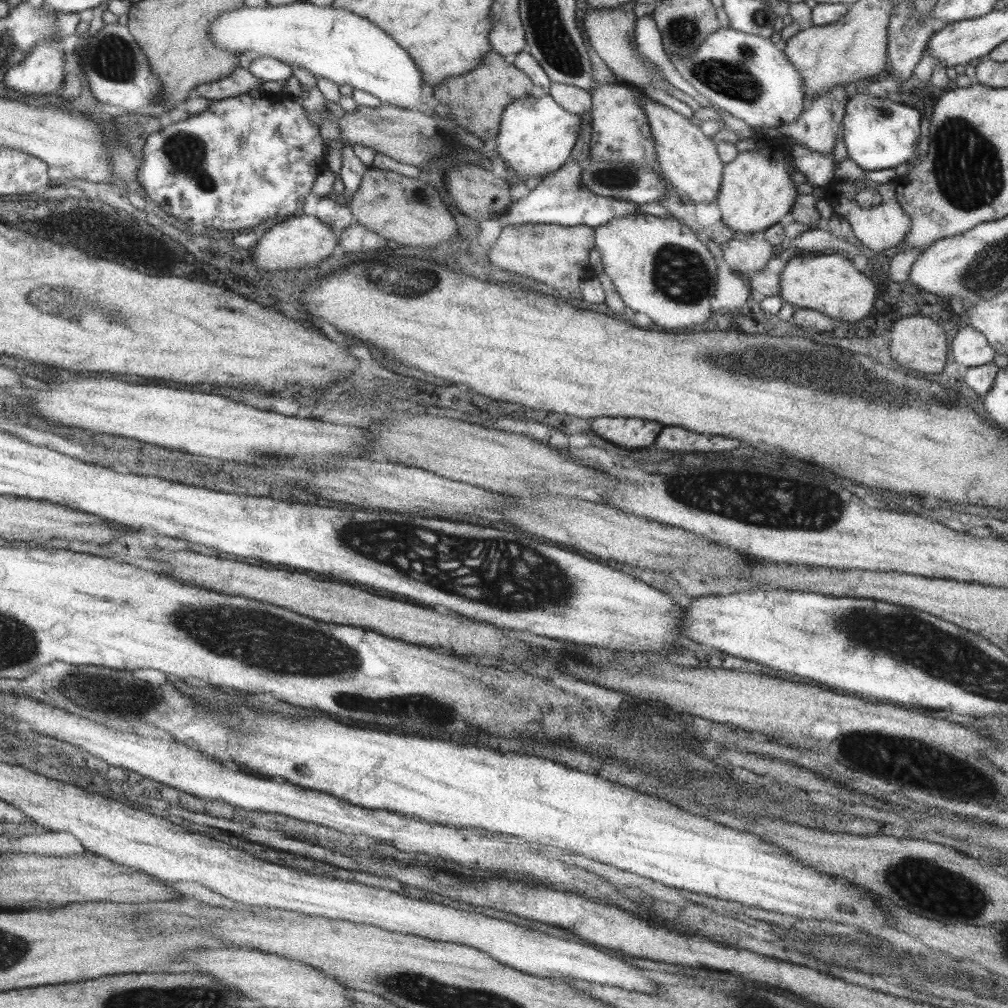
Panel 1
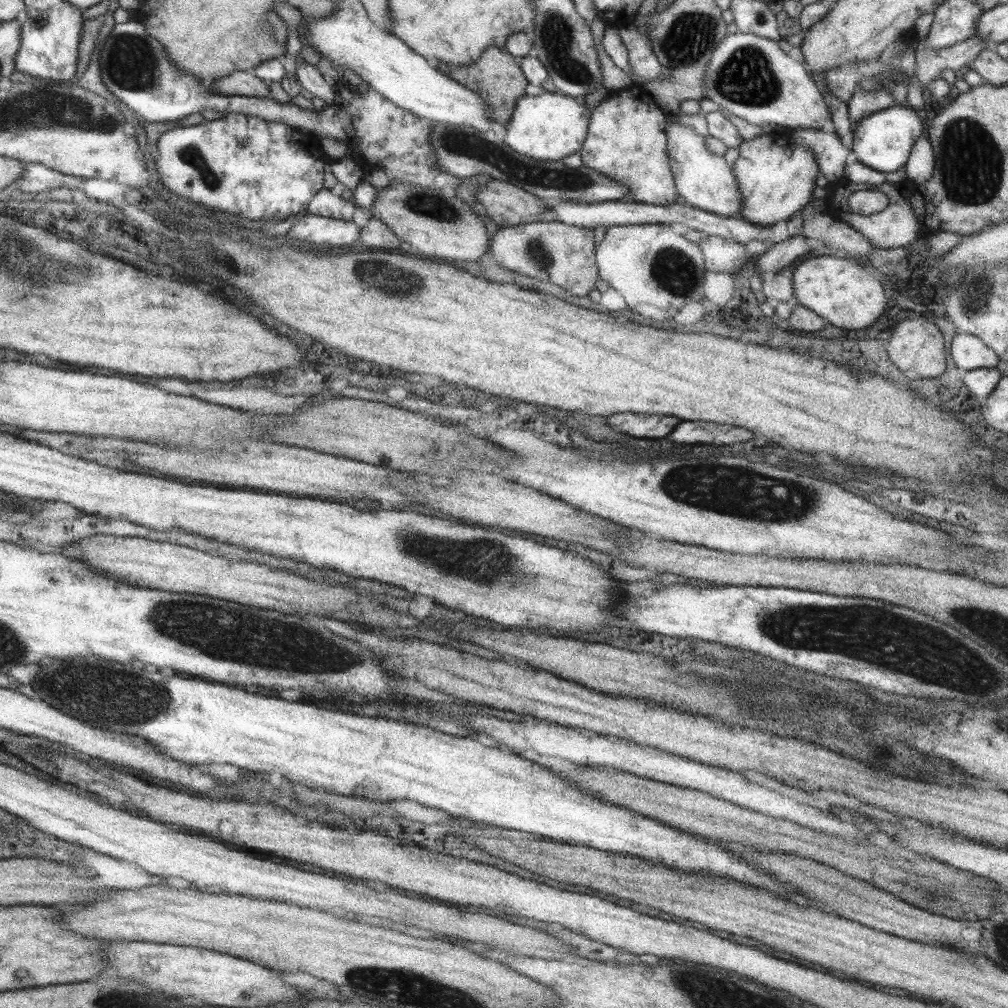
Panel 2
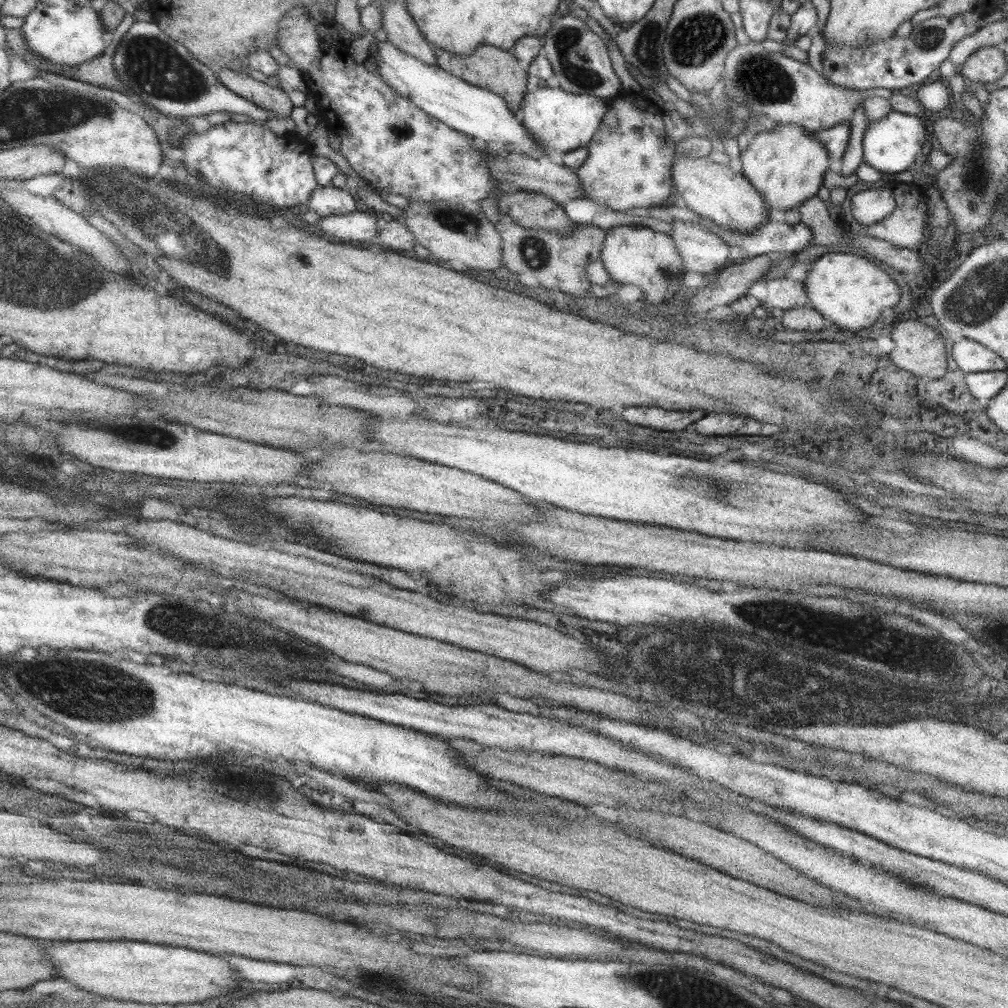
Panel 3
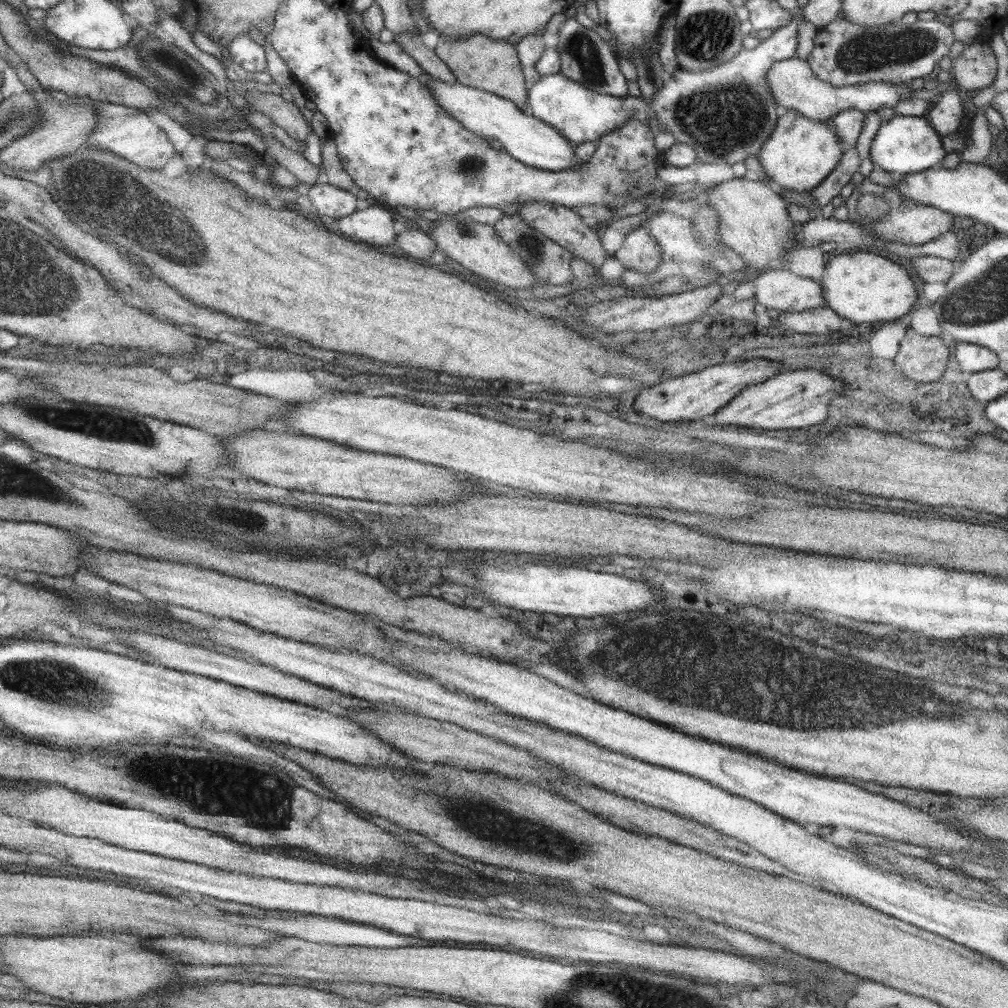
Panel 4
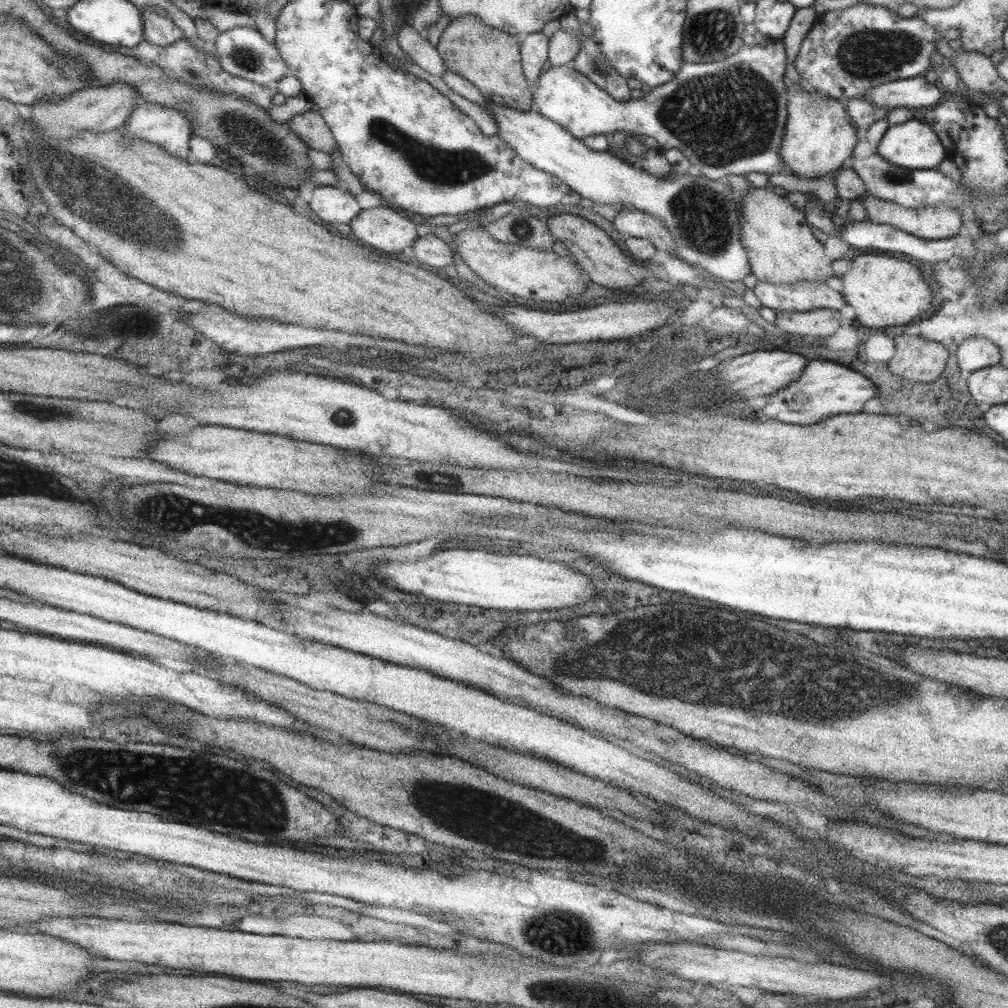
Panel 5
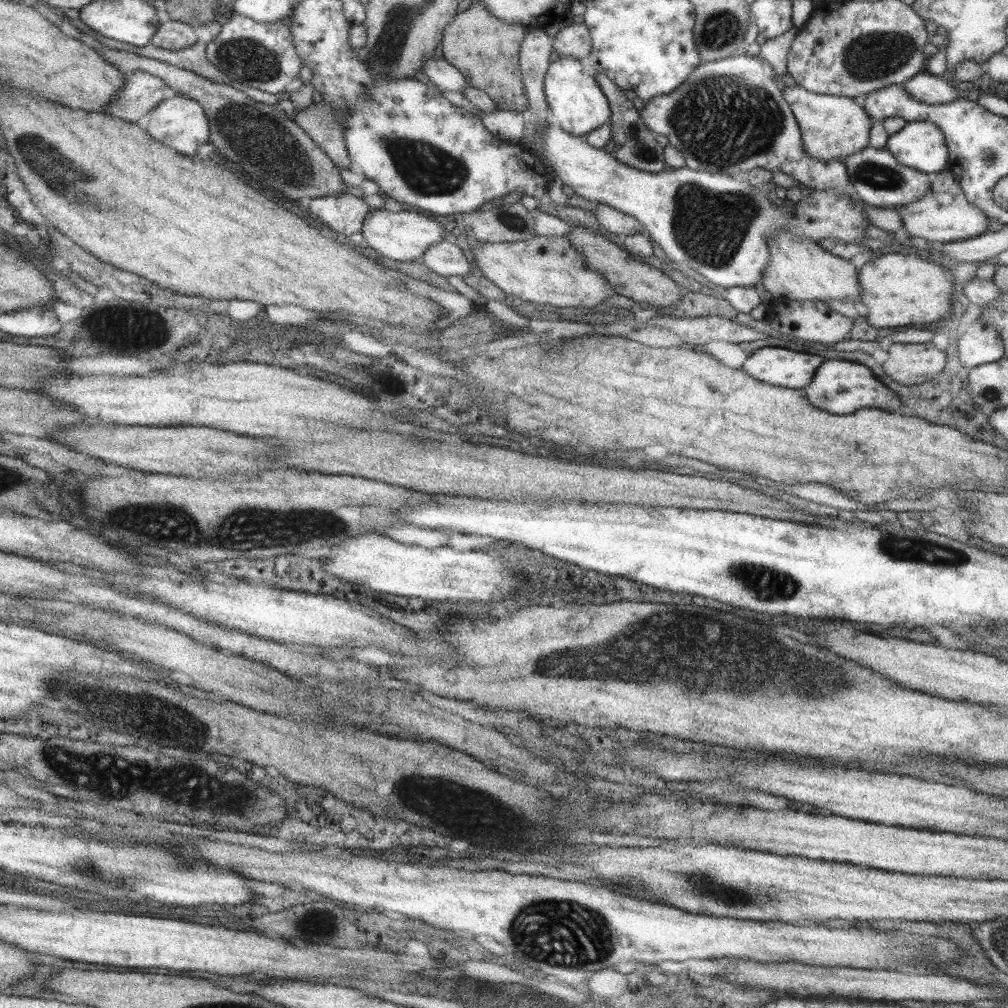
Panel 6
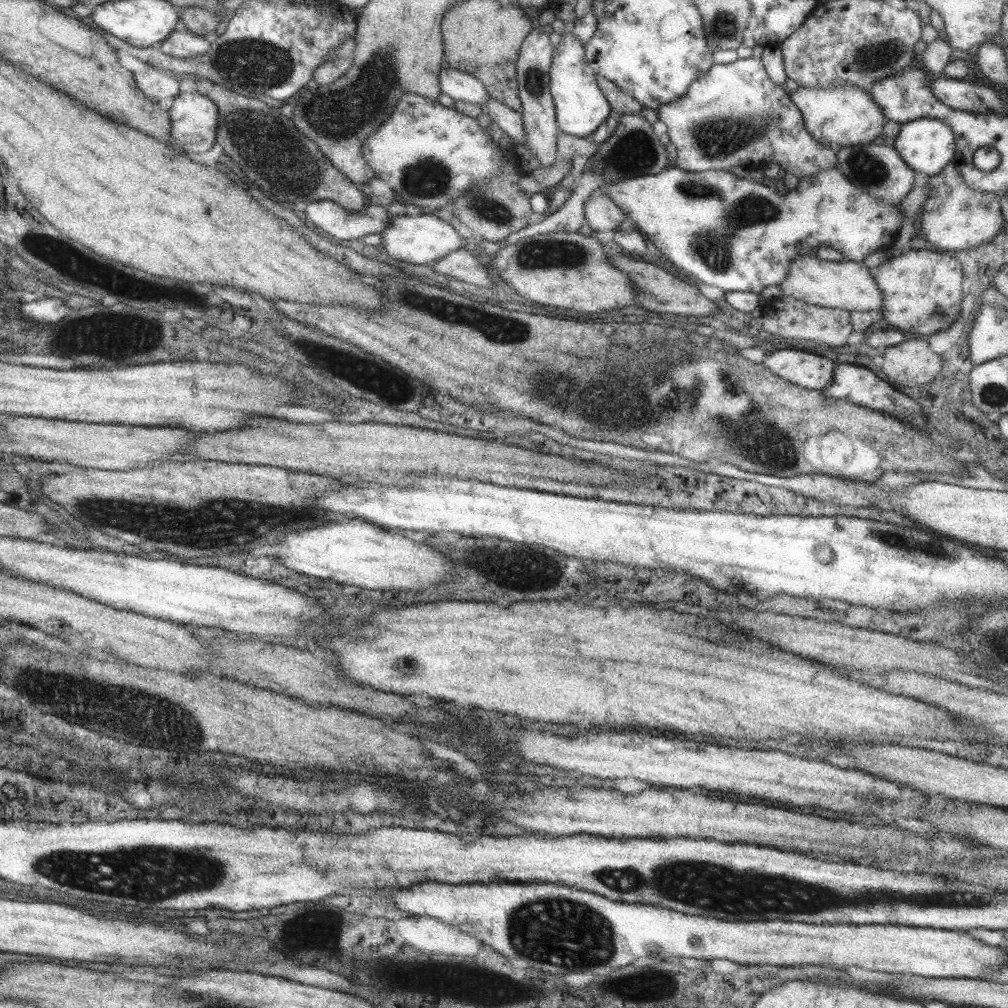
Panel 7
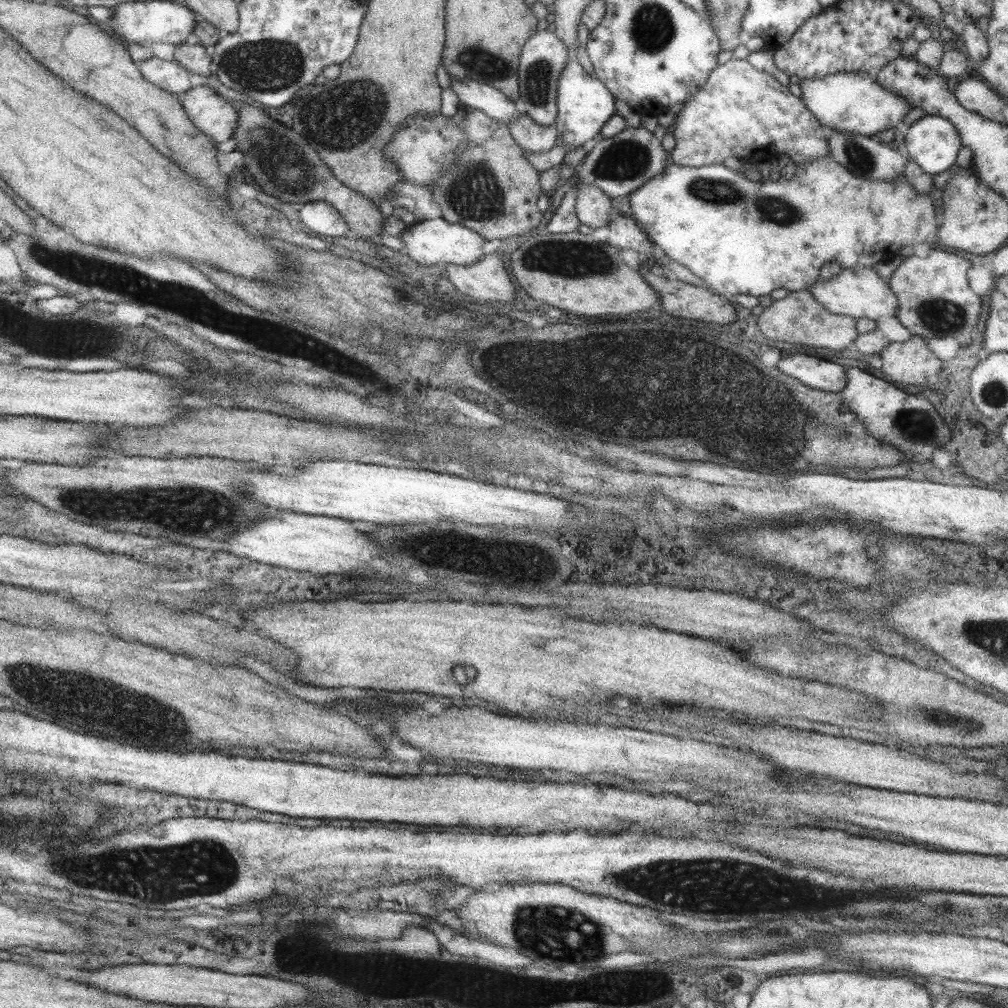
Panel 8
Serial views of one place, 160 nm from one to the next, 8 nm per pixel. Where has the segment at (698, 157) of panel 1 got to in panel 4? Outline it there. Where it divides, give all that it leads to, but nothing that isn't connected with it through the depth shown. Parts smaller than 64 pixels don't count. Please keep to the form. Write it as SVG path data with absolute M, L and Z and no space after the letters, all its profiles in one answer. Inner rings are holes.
M734 177L709 186L702 194L702 199L717 213L720 242L759 272L768 271L770 261L779 259L783 252L795 247L792 240L797 225L791 223L788 217L788 204L769 189L765 180L753 181L745 177Z

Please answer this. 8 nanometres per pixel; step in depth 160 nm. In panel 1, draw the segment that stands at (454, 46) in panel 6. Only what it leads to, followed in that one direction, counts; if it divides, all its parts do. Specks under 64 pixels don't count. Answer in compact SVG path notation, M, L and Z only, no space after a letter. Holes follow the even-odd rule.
M486 52L479 64L469 72L459 76L444 78L435 87L432 94L438 106L451 105L450 117L455 124L481 140L496 136L503 109L514 100L531 95L533 83L523 72L507 62L504 56L496 52Z

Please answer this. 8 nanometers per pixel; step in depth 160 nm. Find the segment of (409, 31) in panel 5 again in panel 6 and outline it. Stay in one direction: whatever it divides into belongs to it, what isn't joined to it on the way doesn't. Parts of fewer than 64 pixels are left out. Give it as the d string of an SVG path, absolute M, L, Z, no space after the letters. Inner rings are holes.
M427 57L422 62L422 73L427 76L430 82L445 90L460 90L467 85L465 77L443 57Z

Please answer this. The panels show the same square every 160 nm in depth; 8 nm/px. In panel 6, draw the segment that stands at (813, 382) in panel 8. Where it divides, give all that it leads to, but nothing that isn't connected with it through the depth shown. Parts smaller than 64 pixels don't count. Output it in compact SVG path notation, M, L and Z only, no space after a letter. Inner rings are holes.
M767 346L767 348L759 348L759 352L752 352L751 356L743 361L740 368L759 382L783 388L802 389L811 382L817 367L822 362L821 356L809 356L809 354L793 352L793 350L787 350L787 348Z

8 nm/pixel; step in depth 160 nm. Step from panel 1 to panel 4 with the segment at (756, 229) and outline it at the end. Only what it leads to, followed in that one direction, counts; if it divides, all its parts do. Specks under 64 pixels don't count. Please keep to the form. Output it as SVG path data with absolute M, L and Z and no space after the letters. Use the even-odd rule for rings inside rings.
M795 110L779 113L769 138L759 147L756 159L762 166L767 180L773 180L780 188L795 192L809 192L835 168L844 152L831 125L827 121L809 120Z

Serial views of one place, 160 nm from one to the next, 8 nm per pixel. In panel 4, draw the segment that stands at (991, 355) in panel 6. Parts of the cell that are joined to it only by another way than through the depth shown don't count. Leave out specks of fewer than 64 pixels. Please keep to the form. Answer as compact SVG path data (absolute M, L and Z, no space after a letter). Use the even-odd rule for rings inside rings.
M956 342L955 362L965 373L991 370L998 366L997 355L988 348L980 345Z

